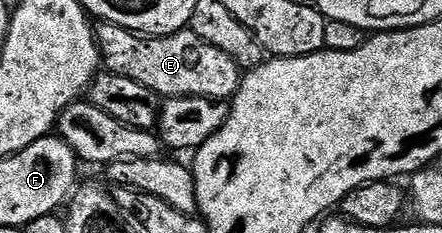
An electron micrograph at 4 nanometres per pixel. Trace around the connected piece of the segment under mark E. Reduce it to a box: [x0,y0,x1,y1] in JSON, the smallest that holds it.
[95,25,241,103]

